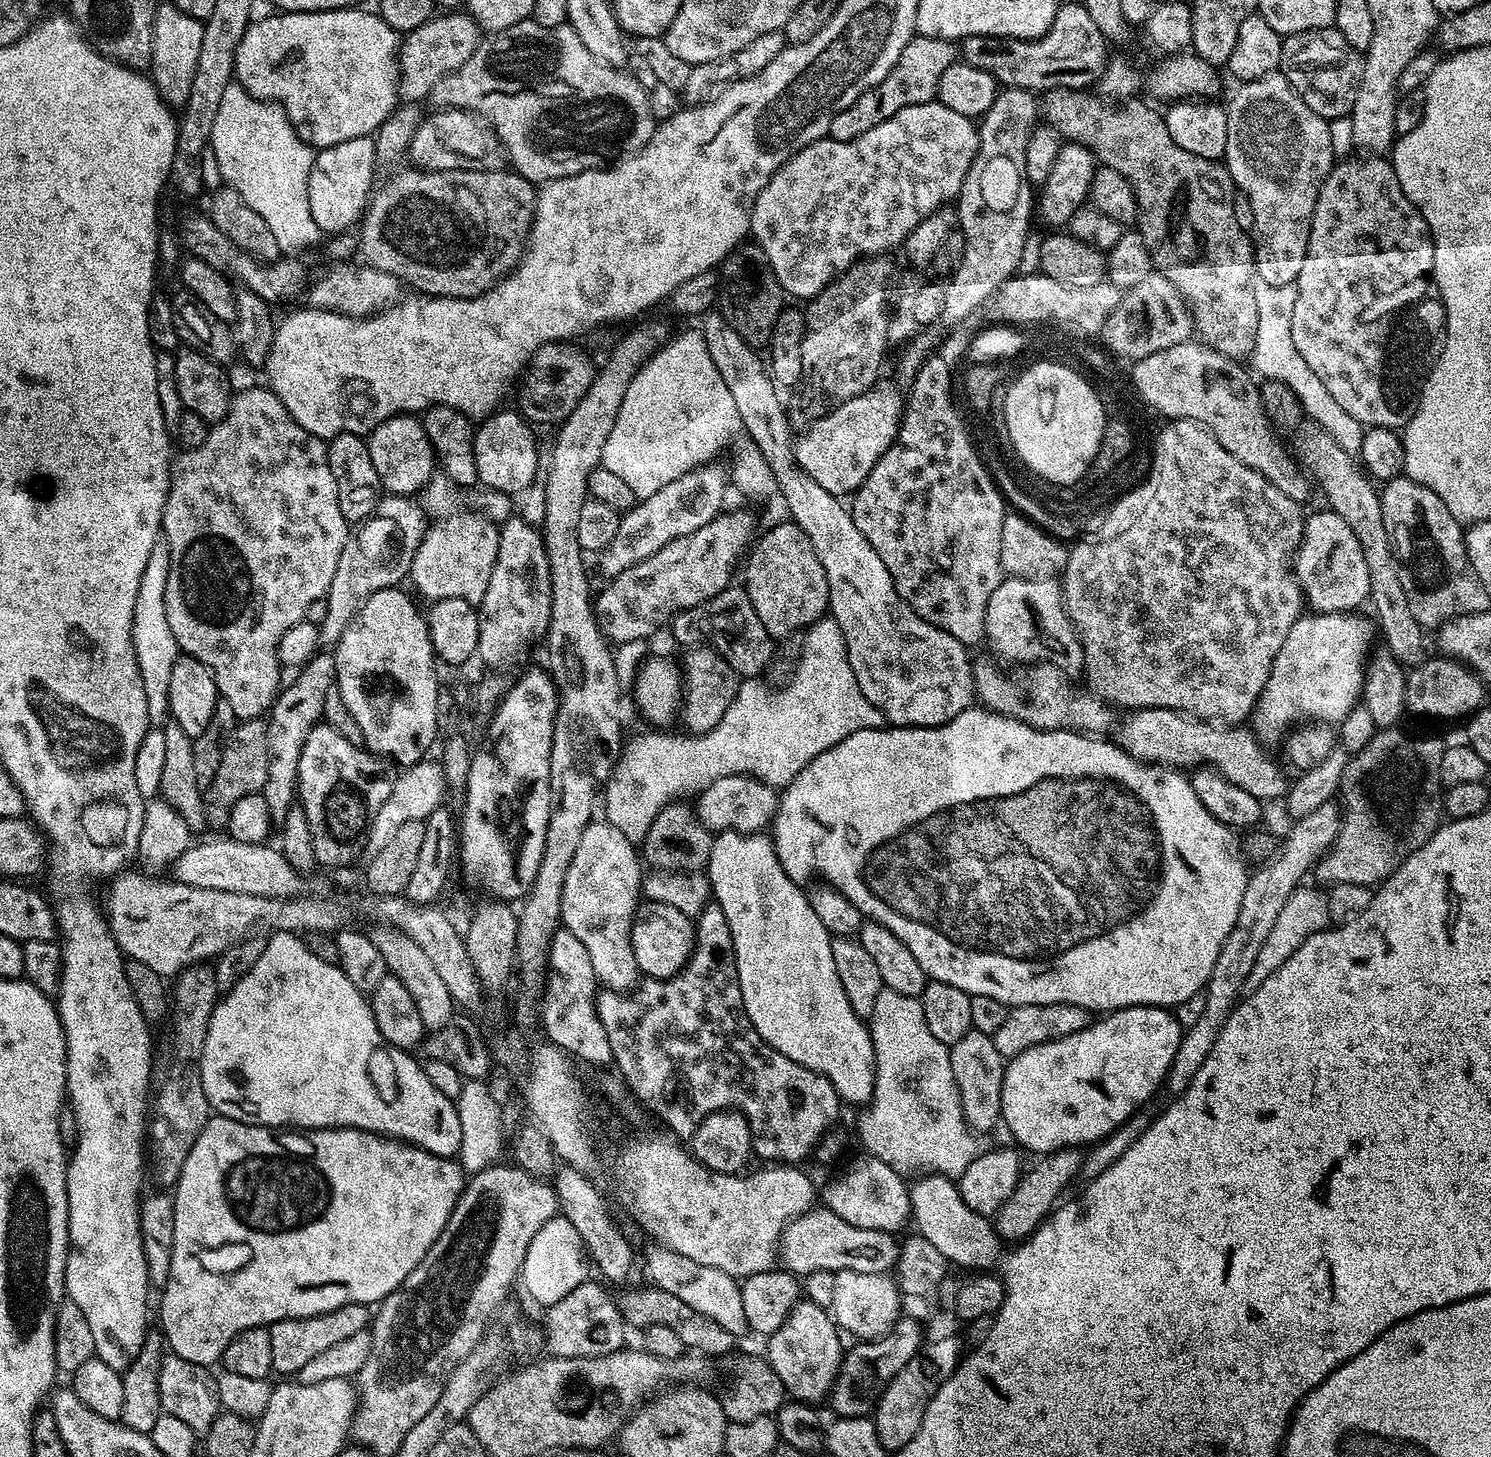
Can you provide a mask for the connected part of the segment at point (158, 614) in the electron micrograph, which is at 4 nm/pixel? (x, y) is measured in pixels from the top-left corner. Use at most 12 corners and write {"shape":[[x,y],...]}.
{"shape":[[154,544],[135,602],[133,644],[149,723],[170,716],[181,651],[166,619],[170,570]]}

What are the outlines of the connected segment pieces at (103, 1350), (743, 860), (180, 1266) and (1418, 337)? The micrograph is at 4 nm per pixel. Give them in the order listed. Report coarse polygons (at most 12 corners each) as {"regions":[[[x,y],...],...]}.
{"regions":[[[101,905],[64,959],[64,1291],[95,1356],[148,1337],[152,1036]],[[719,833],[706,875],[744,1009],[845,1105],[876,1081],[834,937],[771,839]],[[209,1115],[159,1331],[379,1305],[464,1192],[360,1128]],[[1391,159],[1333,163],[1290,338],[1403,429],[1444,345],[1434,242]]]}

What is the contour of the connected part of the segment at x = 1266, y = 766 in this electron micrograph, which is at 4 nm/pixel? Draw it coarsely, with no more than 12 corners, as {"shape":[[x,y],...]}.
{"shape":[[1138,708],[1114,742],[1144,764],[1211,766],[1261,802],[1289,777],[1244,726]]}

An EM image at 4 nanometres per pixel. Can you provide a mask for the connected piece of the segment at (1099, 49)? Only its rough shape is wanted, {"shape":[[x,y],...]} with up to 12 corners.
{"shape":[[1083,3],[1037,40],[965,36],[958,56],[997,85],[1088,90],[1109,41]]}

